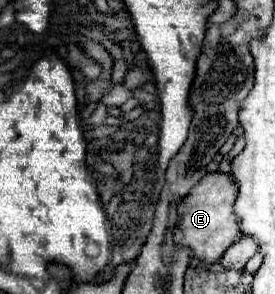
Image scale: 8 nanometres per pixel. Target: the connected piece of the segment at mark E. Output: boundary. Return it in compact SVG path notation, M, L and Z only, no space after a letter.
M216 171L202 177L202 181L186 195L180 203L180 221L174 233L174 241L190 247L194 255L198 255L206 263L216 263L222 253L240 239L240 221L234 215L234 201L238 197L238 183L232 175Z

